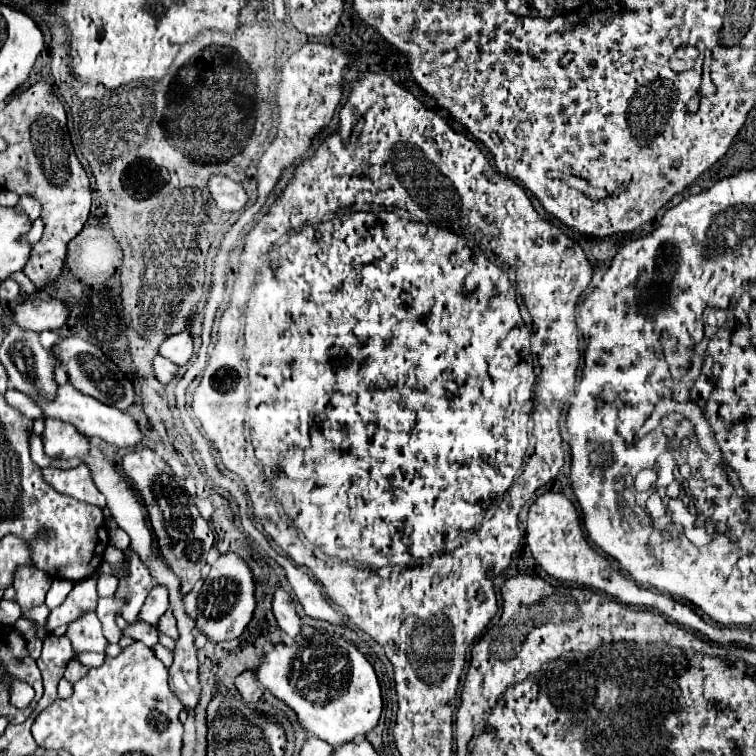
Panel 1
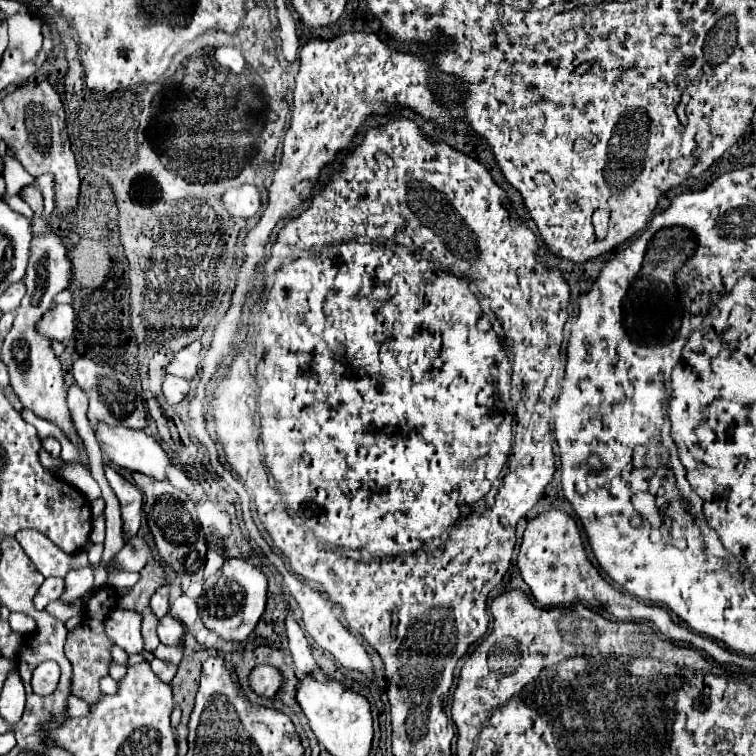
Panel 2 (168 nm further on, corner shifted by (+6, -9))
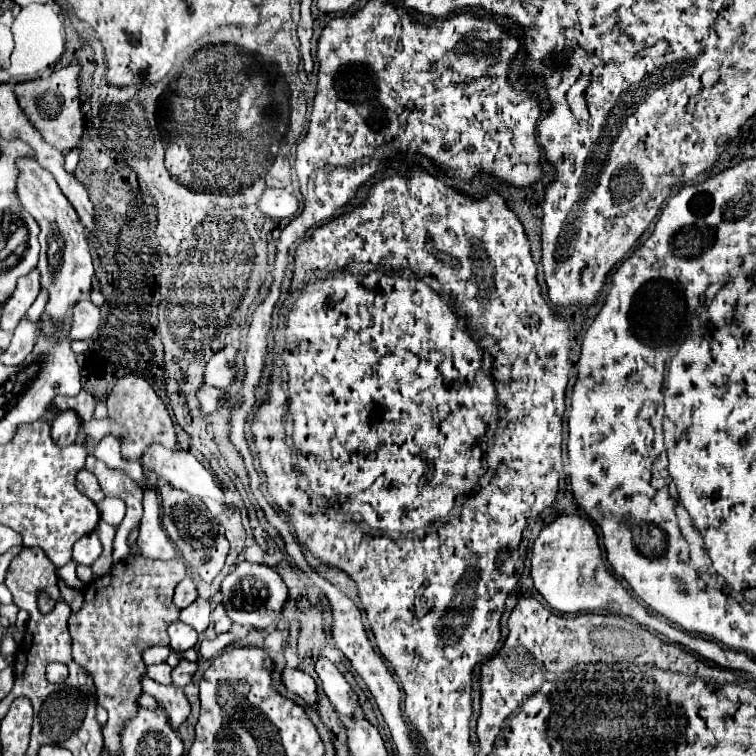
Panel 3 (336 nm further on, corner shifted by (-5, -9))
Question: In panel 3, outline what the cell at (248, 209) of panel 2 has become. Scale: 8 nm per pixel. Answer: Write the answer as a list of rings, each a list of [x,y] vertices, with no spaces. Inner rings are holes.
[[[265,189],[261,199],[257,201],[257,207],[263,215],[271,217],[271,219],[285,219],[285,217],[293,217],[297,213],[299,201],[295,199],[295,195],[291,195],[285,189]]]

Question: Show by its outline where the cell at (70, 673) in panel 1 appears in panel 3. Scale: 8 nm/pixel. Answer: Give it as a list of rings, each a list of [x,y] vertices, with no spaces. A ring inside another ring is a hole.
[[[137,555],[133,561],[123,561],[111,567],[111,571],[91,583],[85,585],[85,603],[83,609],[73,613],[69,619],[69,633],[73,639],[73,661],[81,665],[95,681],[97,703],[107,709],[109,721],[103,727],[105,749],[111,755],[119,755],[119,723],[127,719],[127,715],[135,715],[137,697],[141,693],[139,677],[145,673],[145,663],[141,659],[141,651],[151,645],[169,646],[167,628],[175,619],[179,619],[179,609],[171,603],[173,591],[177,583],[187,575],[187,567],[183,559],[171,561],[153,561]]]

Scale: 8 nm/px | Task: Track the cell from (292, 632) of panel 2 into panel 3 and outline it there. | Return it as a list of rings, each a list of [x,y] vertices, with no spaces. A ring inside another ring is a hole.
[[[325,655],[317,657],[315,673],[319,675],[319,679],[323,683],[323,691],[329,697],[329,701],[333,703],[335,711],[339,713],[339,717],[349,721],[349,717],[359,707],[357,695],[351,689],[351,685],[345,681],[345,677],[339,673],[339,669]]]

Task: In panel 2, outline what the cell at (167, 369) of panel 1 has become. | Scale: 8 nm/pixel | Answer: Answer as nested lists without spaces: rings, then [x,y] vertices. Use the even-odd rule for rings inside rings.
[[[168,375],[166,381],[164,381],[164,395],[170,403],[178,405],[182,403],[190,393],[190,383],[180,379],[180,377],[174,377],[174,375]]]

